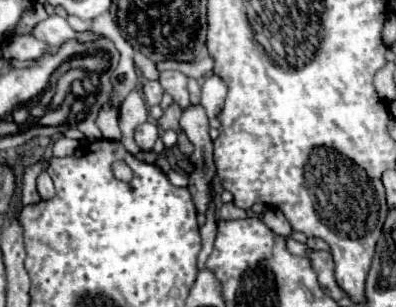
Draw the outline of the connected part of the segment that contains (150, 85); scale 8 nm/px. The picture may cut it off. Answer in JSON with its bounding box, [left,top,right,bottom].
[144,81,162,107]

